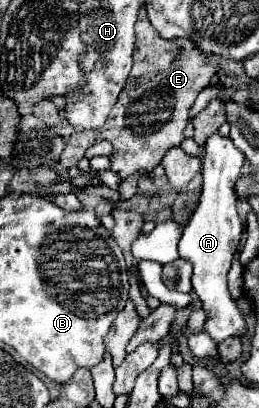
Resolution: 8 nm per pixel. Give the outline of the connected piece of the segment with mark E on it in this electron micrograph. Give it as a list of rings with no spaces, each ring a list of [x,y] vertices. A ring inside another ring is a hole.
[[[141,18],[135,26],[135,52],[133,52],[133,70],[127,78],[123,92],[119,94],[117,104],[111,110],[107,122],[97,130],[77,130],[65,118],[59,116],[59,110],[49,102],[39,102],[33,106],[33,114],[49,124],[55,134],[63,136],[65,152],[59,158],[61,166],[77,166],[85,150],[95,142],[109,140],[113,146],[111,170],[121,178],[131,176],[137,170],[151,172],[161,164],[163,156],[181,144],[183,128],[189,122],[189,108],[193,106],[197,94],[211,82],[217,62],[207,60],[189,38],[165,40],[151,26],[147,18]]]

